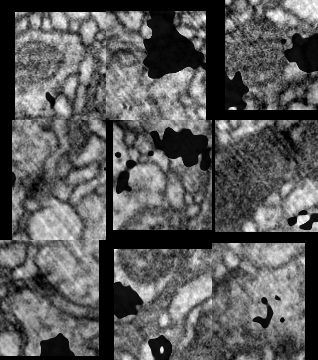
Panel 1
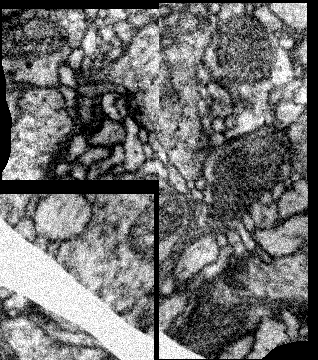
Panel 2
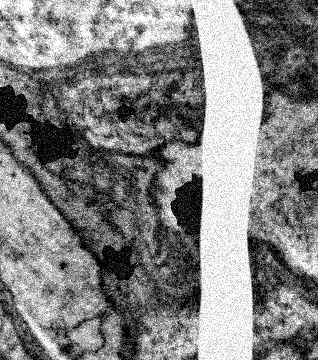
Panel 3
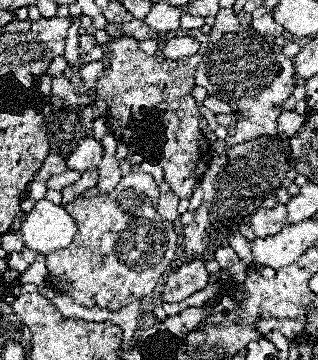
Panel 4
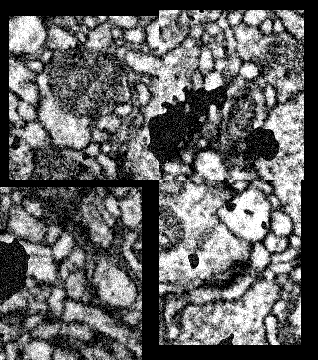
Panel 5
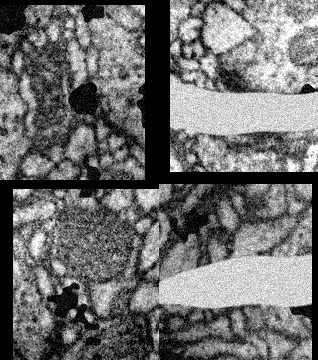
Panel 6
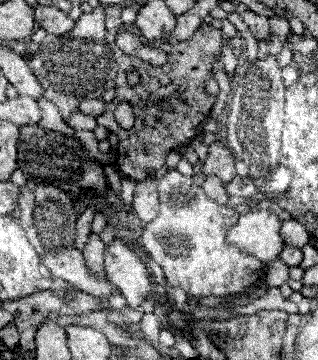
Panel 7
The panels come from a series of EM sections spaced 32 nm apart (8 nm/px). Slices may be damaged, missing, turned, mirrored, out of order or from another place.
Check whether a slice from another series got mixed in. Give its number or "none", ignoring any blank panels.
3

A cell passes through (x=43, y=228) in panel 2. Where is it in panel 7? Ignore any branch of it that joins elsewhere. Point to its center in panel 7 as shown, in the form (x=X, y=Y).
(x=259, y=233)

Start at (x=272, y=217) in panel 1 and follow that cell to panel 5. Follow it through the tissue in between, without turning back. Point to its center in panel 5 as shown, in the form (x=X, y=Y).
(x=24, y=227)

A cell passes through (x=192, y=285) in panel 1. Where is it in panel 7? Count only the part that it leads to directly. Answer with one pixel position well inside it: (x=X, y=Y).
(x=122, y=268)

